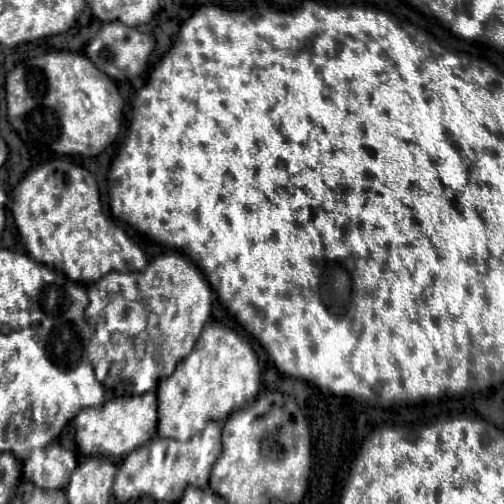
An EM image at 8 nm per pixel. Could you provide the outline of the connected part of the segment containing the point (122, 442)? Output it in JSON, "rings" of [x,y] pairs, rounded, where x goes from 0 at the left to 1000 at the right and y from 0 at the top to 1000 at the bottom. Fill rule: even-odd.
{"rings":[[[304,776],[284,784],[244,784],[200,808],[165,812],[145,831],[143,847],[149,851],[149,881],[161,901],[200,899],[236,911],[312,859],[312,784]]]}

